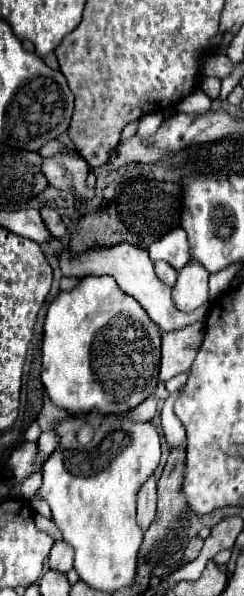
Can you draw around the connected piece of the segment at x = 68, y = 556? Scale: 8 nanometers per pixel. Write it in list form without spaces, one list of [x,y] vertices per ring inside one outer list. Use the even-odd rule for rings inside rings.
[[[58,541],[48,555],[48,569],[54,569],[58,573],[68,573],[72,569],[72,561],[74,561],[74,551],[70,549],[70,545]]]

